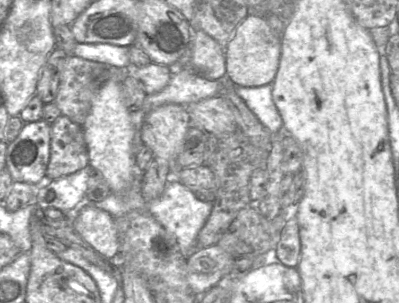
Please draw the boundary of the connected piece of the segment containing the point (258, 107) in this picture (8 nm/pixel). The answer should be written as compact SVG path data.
M272 83L257 87L234 86L237 95L272 135L282 130L283 120L273 101Z

